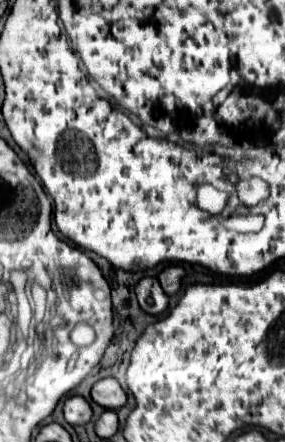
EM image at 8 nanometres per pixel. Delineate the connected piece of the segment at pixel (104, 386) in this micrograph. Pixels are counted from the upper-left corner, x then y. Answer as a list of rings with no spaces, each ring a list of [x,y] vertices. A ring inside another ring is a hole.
[[[115,378],[99,380],[91,390],[91,398],[93,398],[93,402],[97,402],[99,406],[109,408],[109,410],[125,404],[125,392]]]

